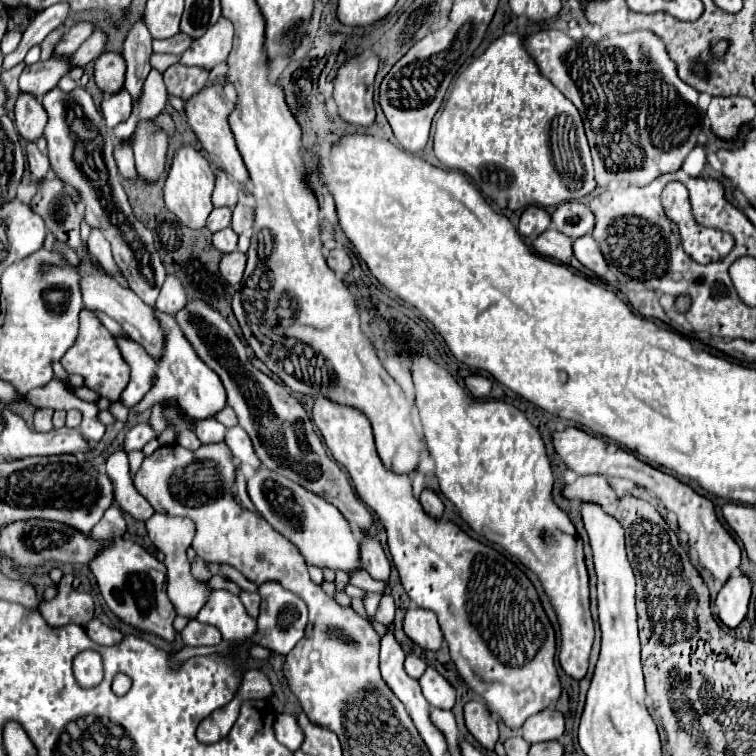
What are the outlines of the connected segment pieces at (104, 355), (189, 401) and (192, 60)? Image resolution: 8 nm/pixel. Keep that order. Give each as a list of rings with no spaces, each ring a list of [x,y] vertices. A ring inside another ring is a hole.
[[[81,310],[79,336],[73,342],[73,348],[69,348],[69,352],[65,352],[65,356],[61,358],[61,364],[67,372],[83,376],[85,388],[91,388],[109,400],[119,400],[121,392],[125,390],[125,384],[129,382],[129,364],[125,364],[121,350],[117,348],[117,340],[109,334],[109,330],[97,320],[91,310]]]
[[[157,312],[157,316],[159,316],[161,326],[165,330],[165,350],[163,350],[161,362],[157,364],[157,382],[141,402],[134,406],[135,412],[142,413],[151,409],[155,402],[163,402],[165,398],[171,398],[185,412],[189,412],[189,416],[193,416],[197,420],[213,418],[215,414],[219,414],[227,406],[227,394],[225,394],[225,388],[223,388],[219,376],[205,362],[199,360],[199,356],[191,348],[191,344],[185,340],[185,336],[173,316],[167,316],[161,312]]]
[[[221,20],[209,28],[201,38],[193,40],[191,48],[181,56],[181,64],[187,66],[203,66],[203,68],[215,68],[219,62],[225,62],[231,50],[233,40],[233,24],[231,20]]]

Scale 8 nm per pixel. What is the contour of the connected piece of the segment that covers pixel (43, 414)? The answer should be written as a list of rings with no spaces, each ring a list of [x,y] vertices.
[[[51,408],[37,410],[37,414],[35,414],[35,430],[37,432],[49,432],[49,430],[53,430],[51,416],[53,416],[53,410]]]

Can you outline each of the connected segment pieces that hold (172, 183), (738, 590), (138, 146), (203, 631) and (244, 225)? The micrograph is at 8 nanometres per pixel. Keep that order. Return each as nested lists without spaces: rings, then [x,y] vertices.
[[[181,146],[175,150],[175,156],[171,160],[169,174],[163,184],[165,194],[165,206],[189,228],[201,230],[207,222],[209,212],[213,210],[211,194],[215,186],[215,172],[211,170],[211,164],[193,148],[193,146]]]
[[[735,572],[715,600],[719,618],[727,628],[737,628],[743,622],[749,598],[751,598],[751,580],[741,572]]]
[[[141,120],[131,136],[137,172],[145,182],[155,182],[165,166],[167,132],[153,128],[153,120]]]
[[[189,620],[189,624],[181,630],[181,640],[185,646],[217,646],[221,642],[221,632],[215,626]]]
[[[237,204],[233,210],[233,222],[231,222],[233,232],[243,234],[251,230],[251,226],[253,226],[253,208],[247,204]]]

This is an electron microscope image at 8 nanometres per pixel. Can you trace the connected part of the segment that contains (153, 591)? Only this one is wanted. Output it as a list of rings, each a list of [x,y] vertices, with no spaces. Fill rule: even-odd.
[[[113,538],[107,546],[99,550],[99,556],[93,558],[89,570],[93,572],[101,596],[105,598],[109,610],[115,616],[119,616],[123,622],[139,630],[157,634],[167,642],[175,640],[173,618],[177,614],[167,598],[167,590],[165,590],[167,568],[163,562],[159,562],[155,556],[151,556],[143,546],[139,546],[133,540]]]

